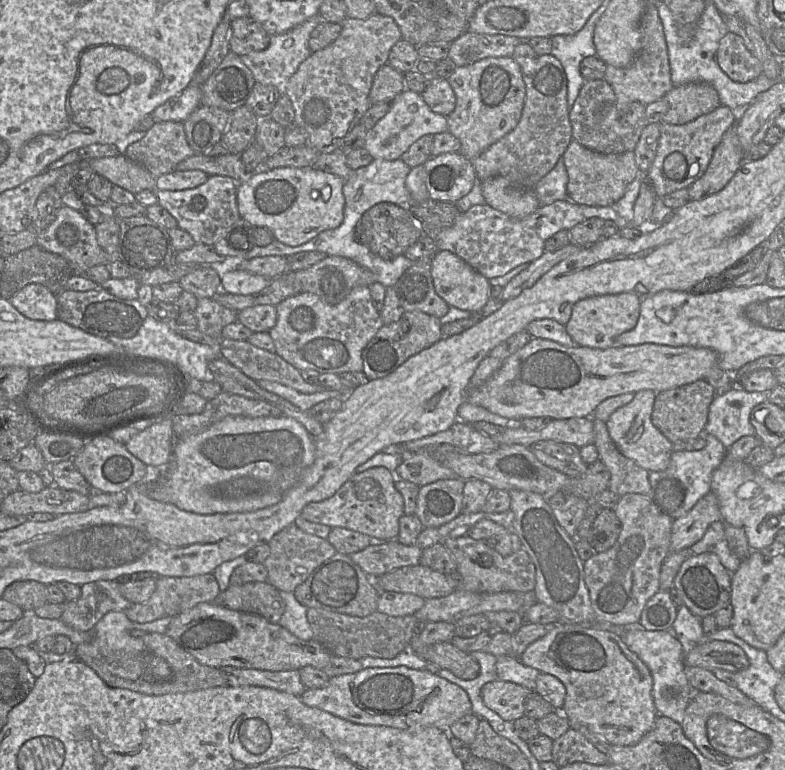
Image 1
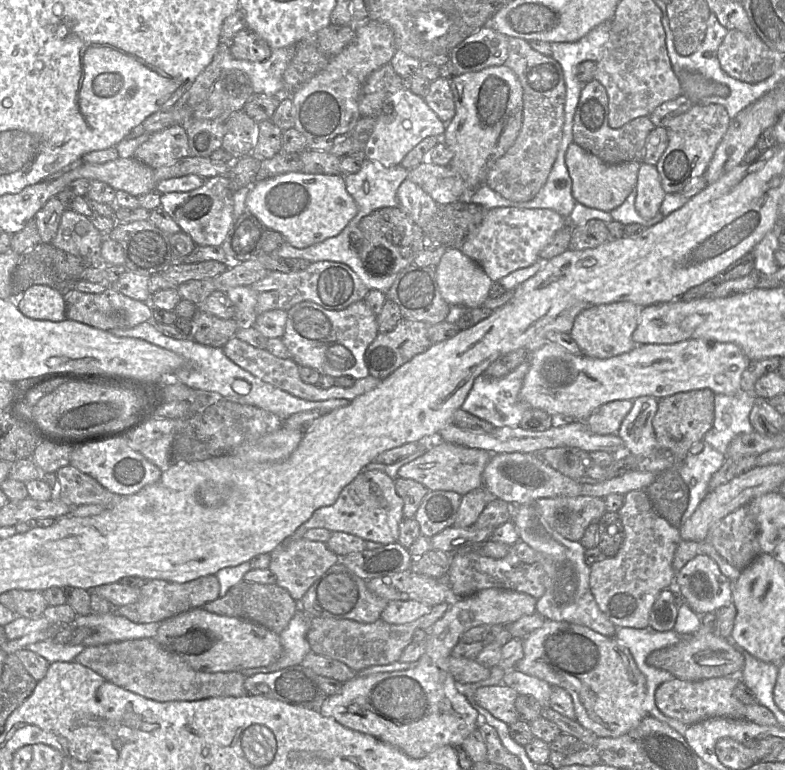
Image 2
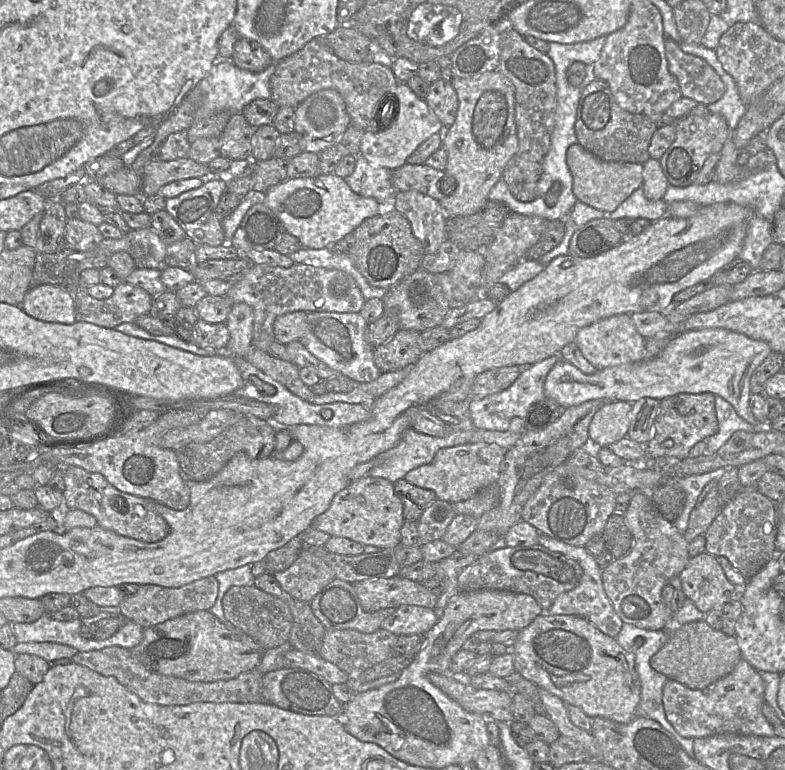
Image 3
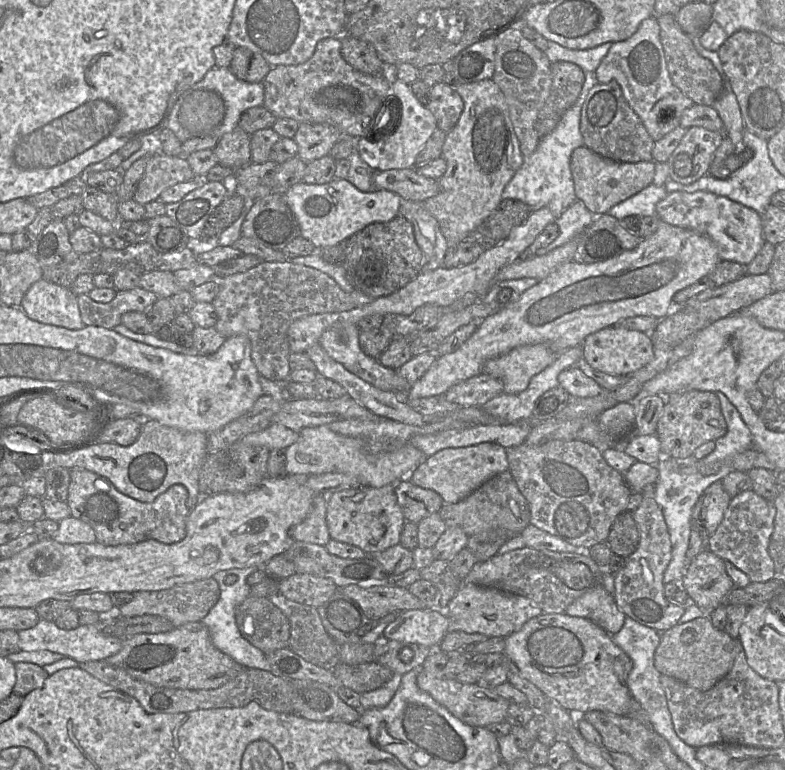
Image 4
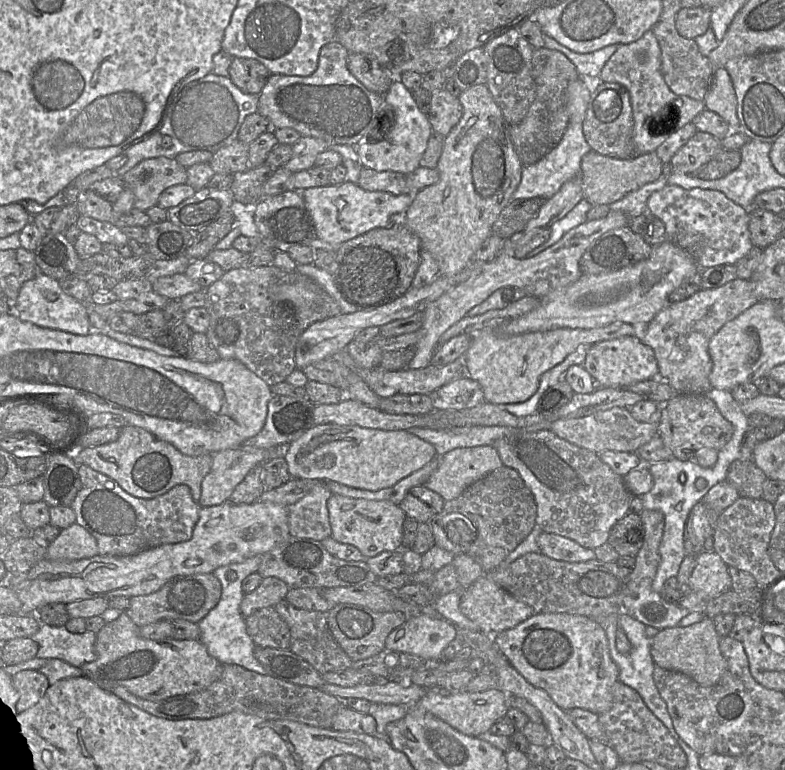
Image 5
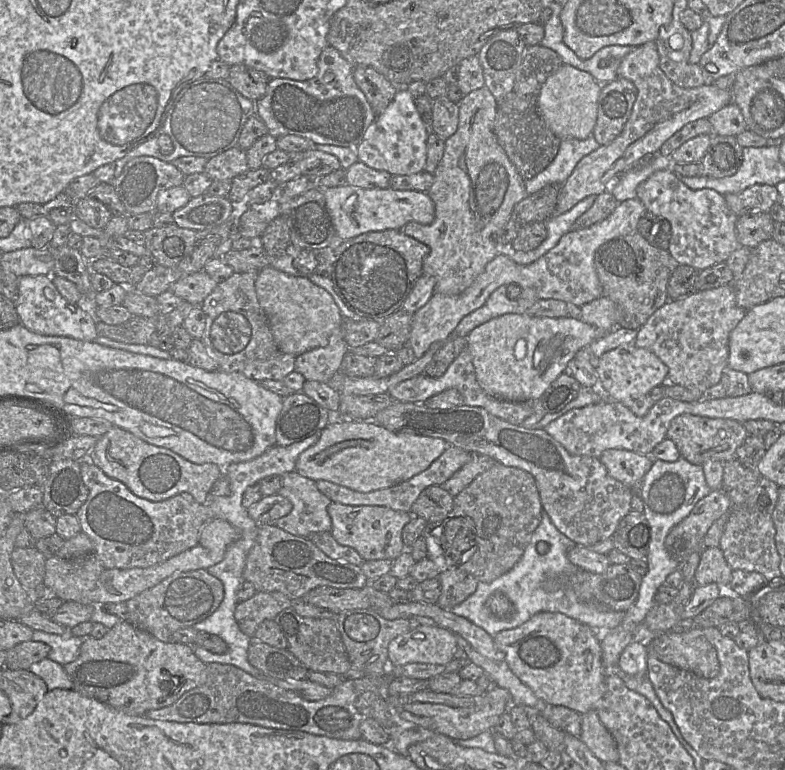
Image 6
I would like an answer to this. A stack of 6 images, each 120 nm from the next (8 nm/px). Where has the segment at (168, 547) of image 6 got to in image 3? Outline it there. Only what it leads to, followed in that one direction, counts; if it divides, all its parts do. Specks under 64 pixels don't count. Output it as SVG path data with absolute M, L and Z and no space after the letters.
M65 467L63 473L65 505L69 509L79 509L91 514L96 518L98 526L121 536L144 542L157 542L163 540L169 534L168 523L155 511L157 500L122 492L111 485L103 475L87 472L80 467Z

